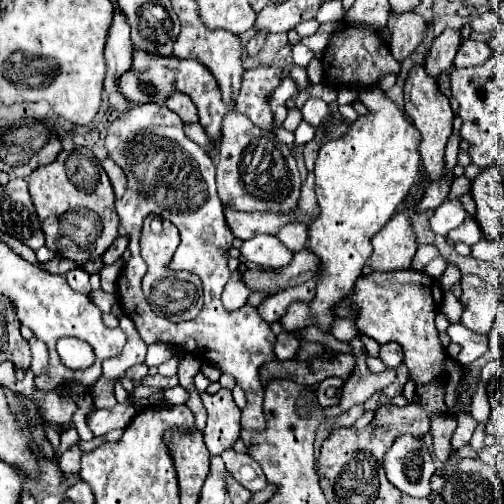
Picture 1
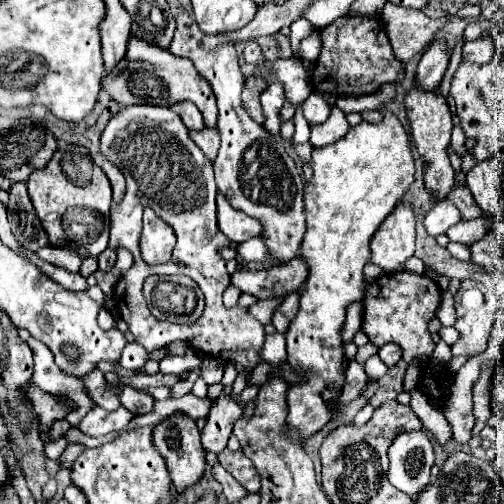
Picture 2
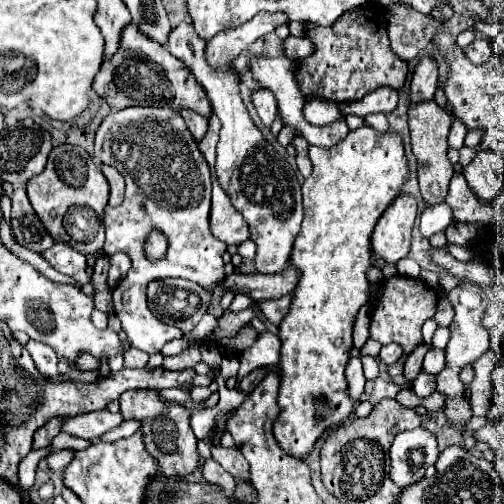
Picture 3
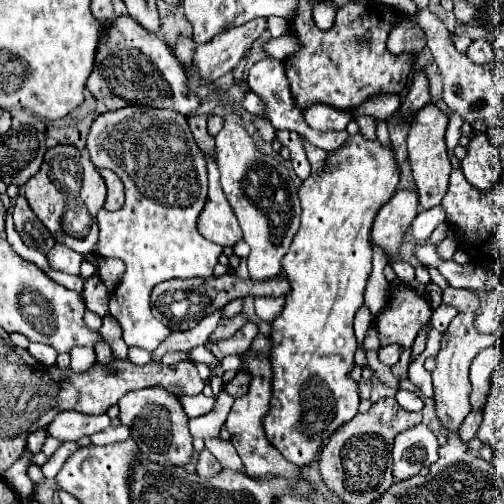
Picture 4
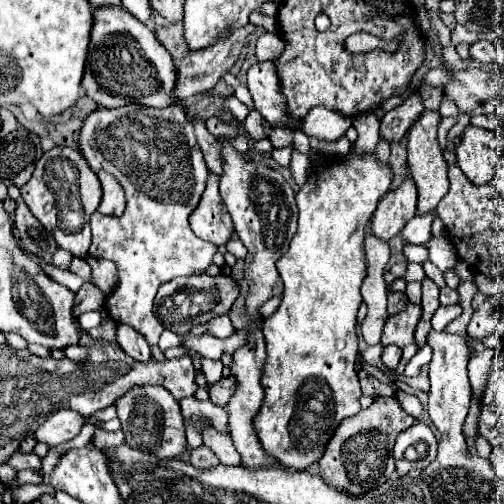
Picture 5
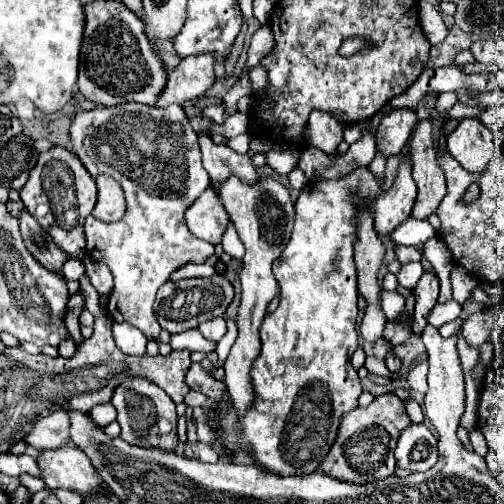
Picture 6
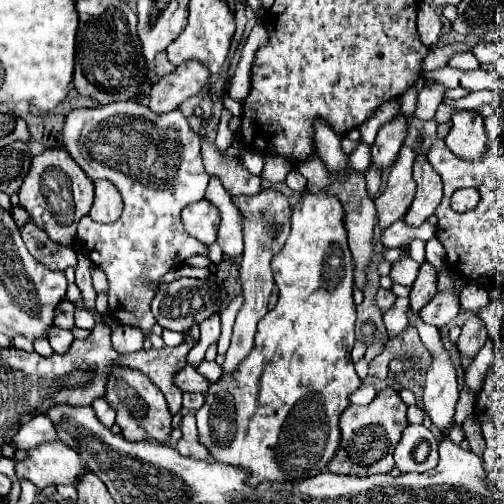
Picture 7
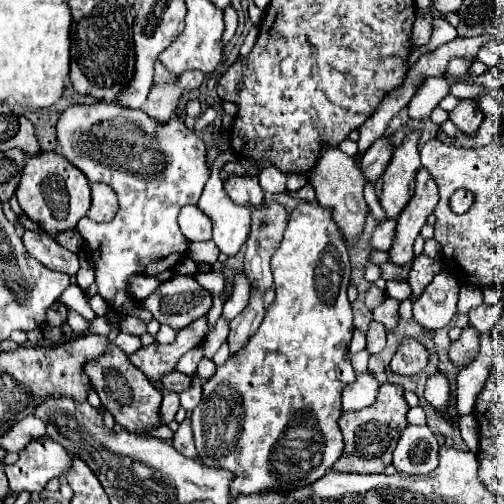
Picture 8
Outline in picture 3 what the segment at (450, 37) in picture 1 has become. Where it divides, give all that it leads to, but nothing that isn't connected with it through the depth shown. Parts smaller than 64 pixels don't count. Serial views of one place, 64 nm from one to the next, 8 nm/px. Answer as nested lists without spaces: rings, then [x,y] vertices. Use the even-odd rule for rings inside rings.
[[[424,58],[416,70],[414,70],[414,78],[412,78],[412,86],[410,86],[410,104],[418,104],[418,102],[426,102],[434,98],[436,92],[436,64],[432,58]]]

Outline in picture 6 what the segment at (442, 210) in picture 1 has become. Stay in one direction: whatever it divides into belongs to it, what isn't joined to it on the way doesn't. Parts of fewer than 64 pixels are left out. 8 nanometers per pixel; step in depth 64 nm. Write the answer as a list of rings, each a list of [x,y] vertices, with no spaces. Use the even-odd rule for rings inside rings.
[[[408,218],[408,220],[404,220],[404,224],[396,226],[392,230],[392,234],[388,234],[388,236],[396,246],[400,246],[400,244],[416,246],[416,244],[424,244],[426,240],[436,236],[436,230],[430,226],[428,220]]]

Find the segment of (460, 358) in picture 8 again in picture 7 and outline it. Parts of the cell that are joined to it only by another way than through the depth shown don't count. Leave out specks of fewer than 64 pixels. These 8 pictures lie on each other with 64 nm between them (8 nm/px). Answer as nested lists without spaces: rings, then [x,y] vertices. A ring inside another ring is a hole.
[[[470,316],[462,326],[462,334],[456,342],[456,350],[460,352],[460,356],[474,358],[478,354],[478,350],[482,348],[484,340],[486,340],[486,328],[482,326],[482,322],[476,316]]]

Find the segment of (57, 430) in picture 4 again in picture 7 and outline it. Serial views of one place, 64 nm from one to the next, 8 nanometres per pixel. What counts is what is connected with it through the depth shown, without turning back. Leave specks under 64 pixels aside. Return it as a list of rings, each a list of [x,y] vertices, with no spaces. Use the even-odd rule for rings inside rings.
[[[36,414],[30,418],[30,422],[20,426],[20,430],[12,438],[12,444],[18,450],[28,450],[42,442],[54,442],[54,440],[56,440],[56,432],[54,432],[54,426],[48,420],[48,416]]]

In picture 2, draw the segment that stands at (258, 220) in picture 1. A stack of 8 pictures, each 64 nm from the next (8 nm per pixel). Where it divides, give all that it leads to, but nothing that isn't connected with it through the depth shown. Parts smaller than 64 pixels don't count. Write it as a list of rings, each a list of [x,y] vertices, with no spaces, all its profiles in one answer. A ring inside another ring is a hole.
[[[220,192],[216,196],[216,218],[218,218],[220,232],[224,232],[224,236],[230,242],[240,244],[240,242],[250,240],[250,238],[254,238],[254,236],[260,234],[258,220],[246,216],[240,210],[234,210],[230,206],[230,202]]]

